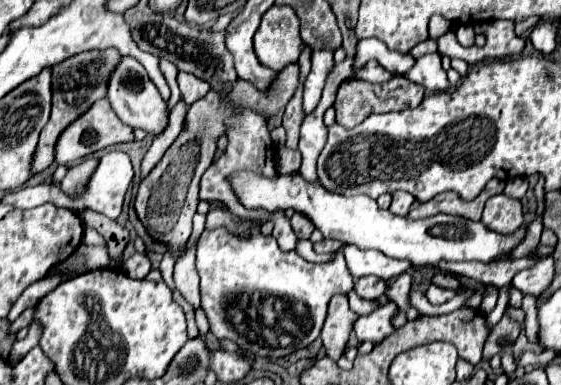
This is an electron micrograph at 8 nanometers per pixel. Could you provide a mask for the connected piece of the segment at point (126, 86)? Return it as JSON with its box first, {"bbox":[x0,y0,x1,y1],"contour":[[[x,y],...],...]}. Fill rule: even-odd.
{"bbox":[107,56,167,134],"contour":[[[123,56],[121,62],[115,66],[115,70],[109,76],[109,86],[107,86],[107,100],[113,104],[115,114],[123,120],[123,124],[133,126],[133,128],[143,128],[145,132],[159,134],[167,126],[167,104],[157,92],[157,86],[151,82],[147,76],[145,68],[141,62],[135,58]]]}

